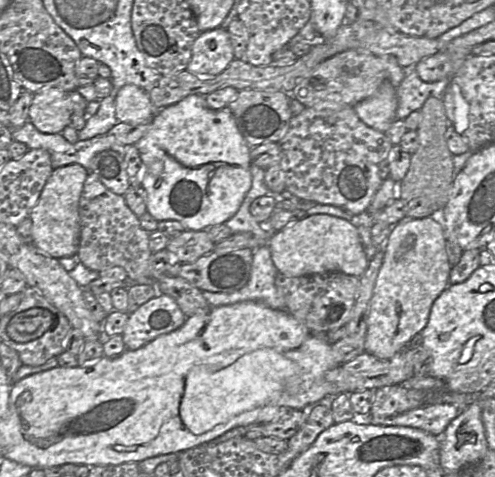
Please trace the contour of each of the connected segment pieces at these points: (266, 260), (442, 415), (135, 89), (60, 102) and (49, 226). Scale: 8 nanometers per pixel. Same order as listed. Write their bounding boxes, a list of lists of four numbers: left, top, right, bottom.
[[202,244,284,311],[354,403,461,438],[115,84,156,124],[29,87,73,133],[29,164,88,258]]

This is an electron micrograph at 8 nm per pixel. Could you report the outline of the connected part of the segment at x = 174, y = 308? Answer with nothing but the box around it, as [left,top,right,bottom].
[121,295,186,350]

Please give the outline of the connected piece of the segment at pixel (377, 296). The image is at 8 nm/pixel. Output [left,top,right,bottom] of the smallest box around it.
[365,215,451,359]

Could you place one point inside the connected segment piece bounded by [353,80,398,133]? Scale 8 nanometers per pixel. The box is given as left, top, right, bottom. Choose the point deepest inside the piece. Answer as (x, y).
(378, 111)

